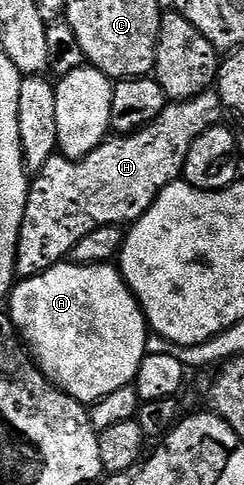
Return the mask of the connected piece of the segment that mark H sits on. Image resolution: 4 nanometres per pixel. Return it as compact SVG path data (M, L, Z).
M210 89L183 103L170 102L161 118L132 135L106 138L83 159L69 159L60 153L53 155L29 184L27 209L17 242L16 274L21 279L30 279L56 263L66 262L75 245L87 233L95 233L95 229L136 223L167 185L182 178L191 145L207 129L218 126L224 115L221 96Z

